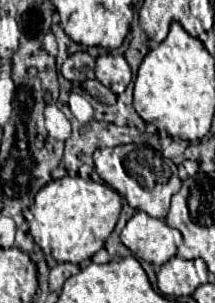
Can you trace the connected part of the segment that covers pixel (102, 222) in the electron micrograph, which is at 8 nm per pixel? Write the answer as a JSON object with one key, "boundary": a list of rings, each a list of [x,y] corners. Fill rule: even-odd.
{"boundary":[[[65,175],[49,181],[37,193],[31,211],[33,219],[29,221],[29,231],[43,253],[53,255],[53,259],[59,263],[81,263],[91,259],[105,245],[119,219],[121,197],[109,185],[81,179],[79,175]]]}

